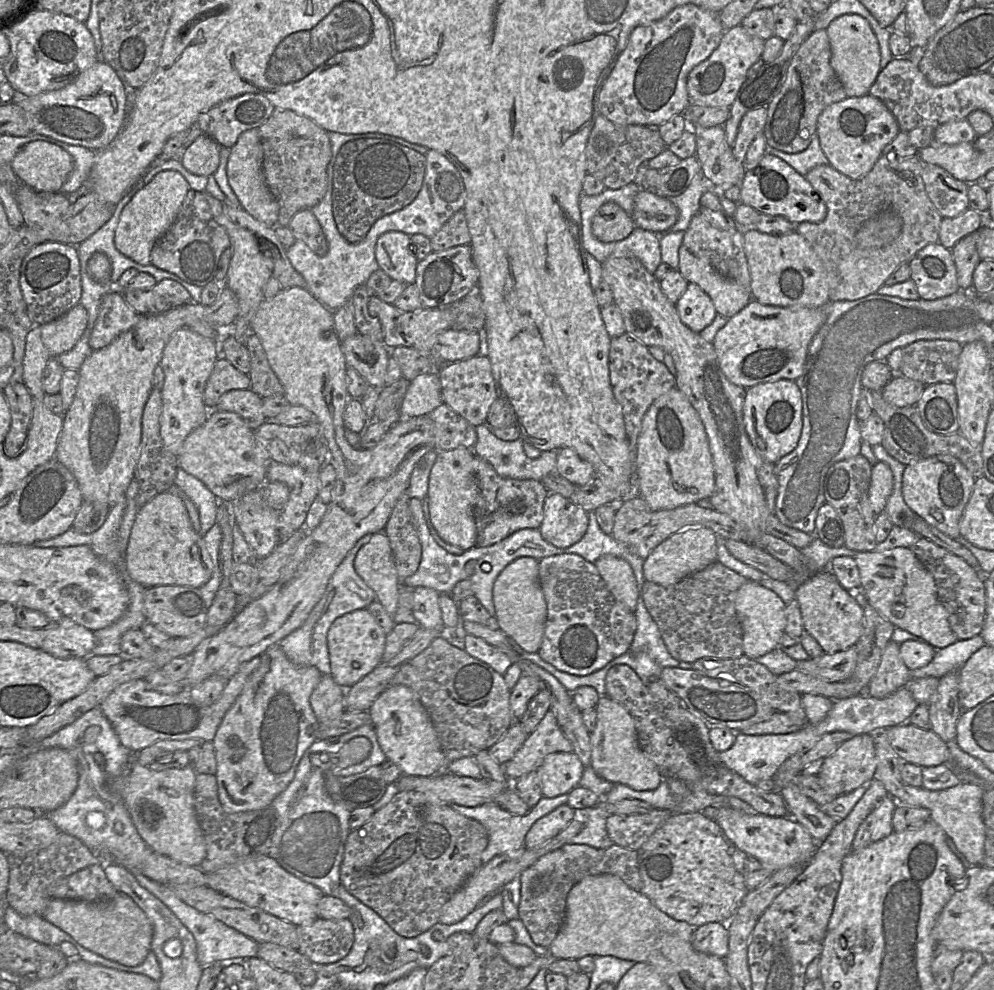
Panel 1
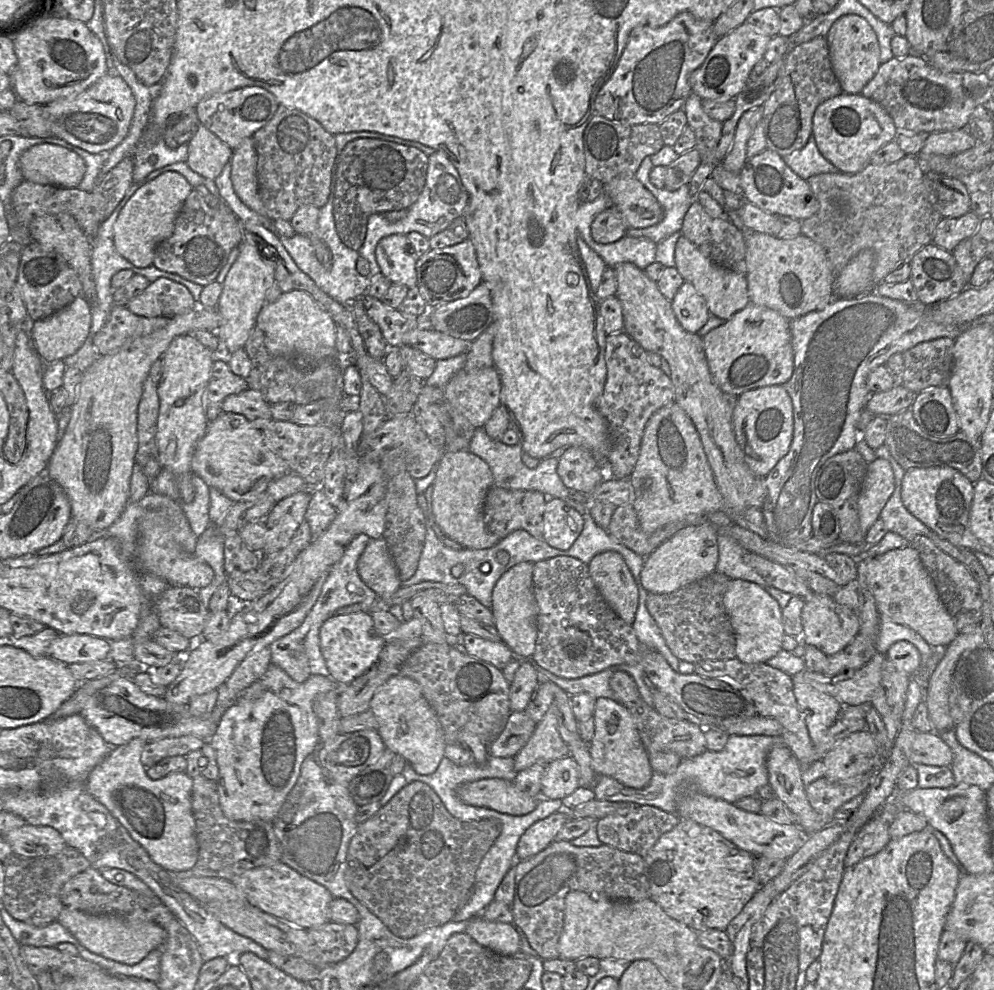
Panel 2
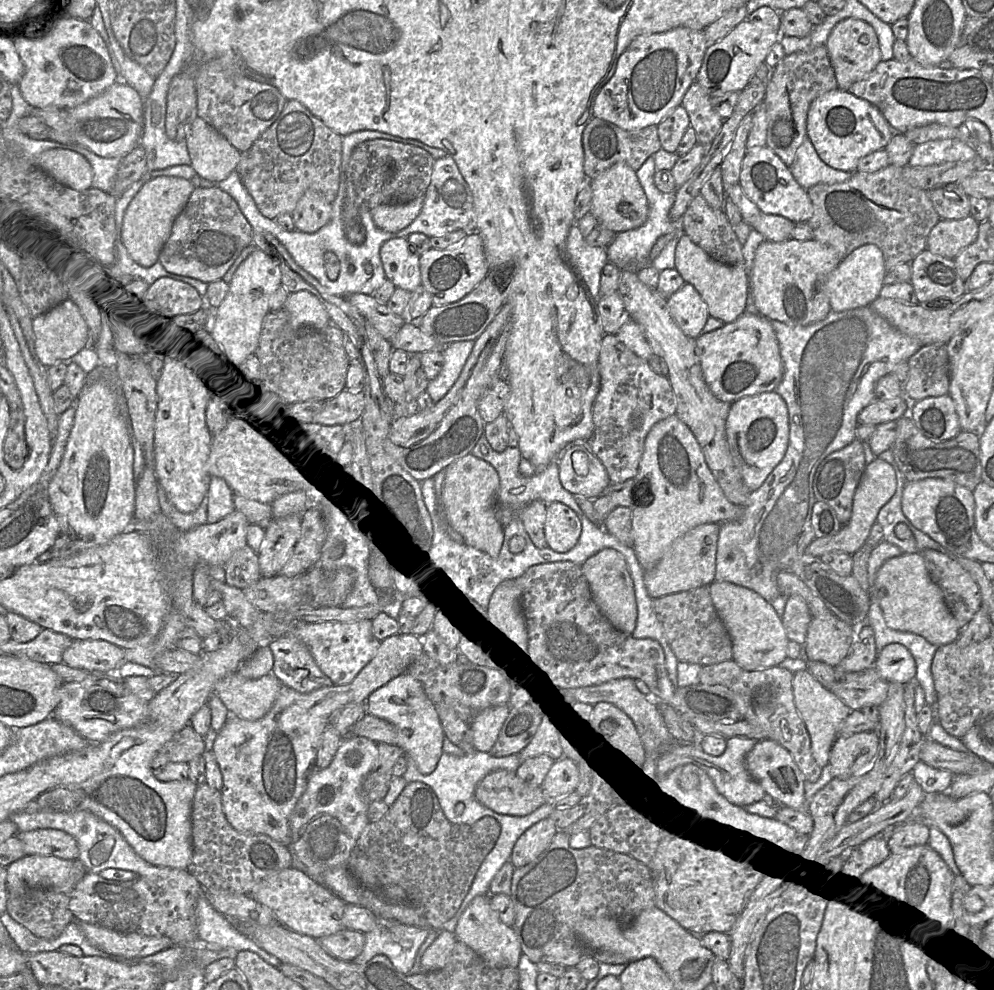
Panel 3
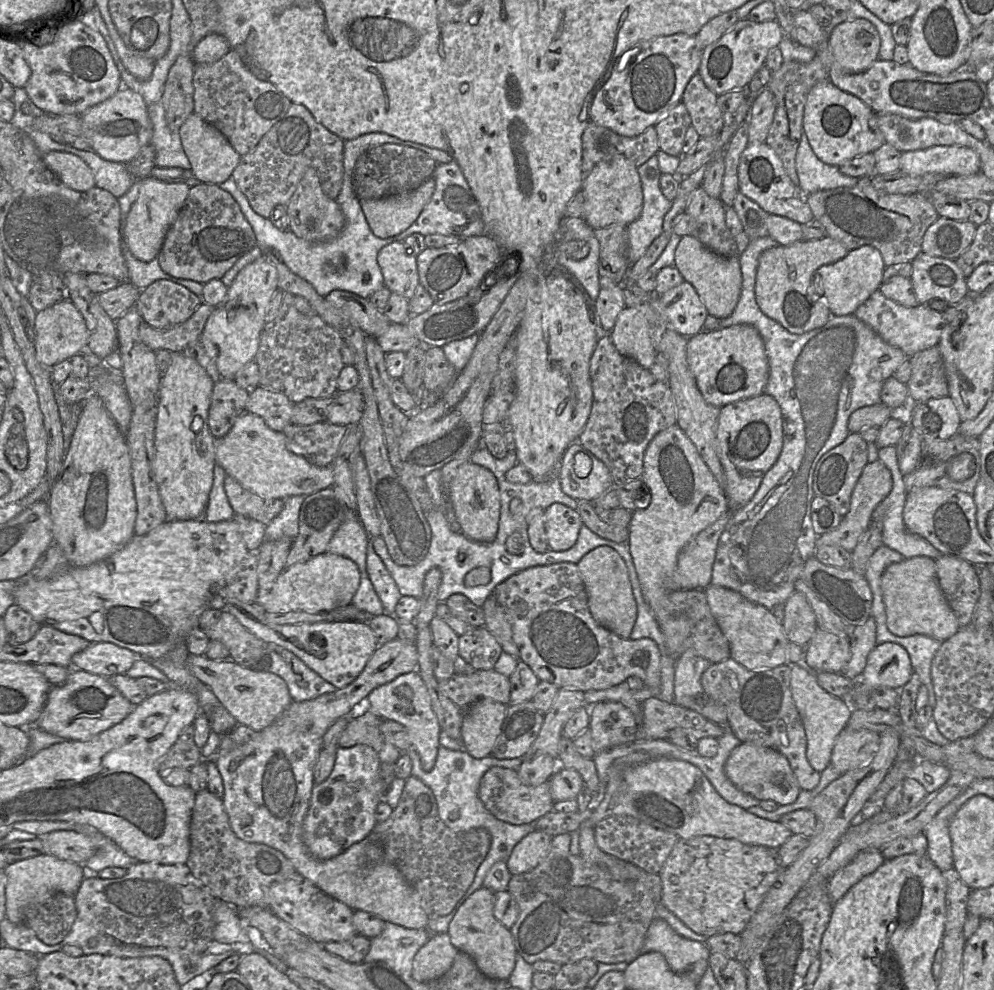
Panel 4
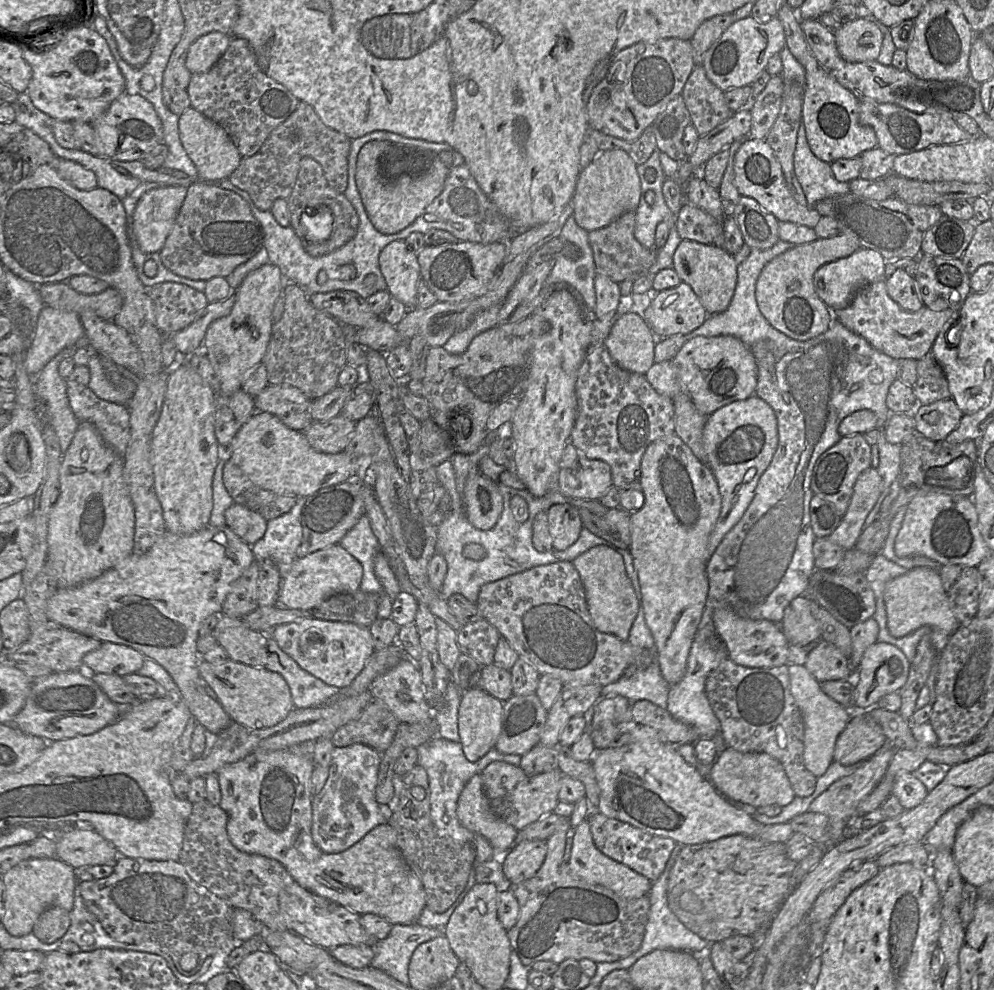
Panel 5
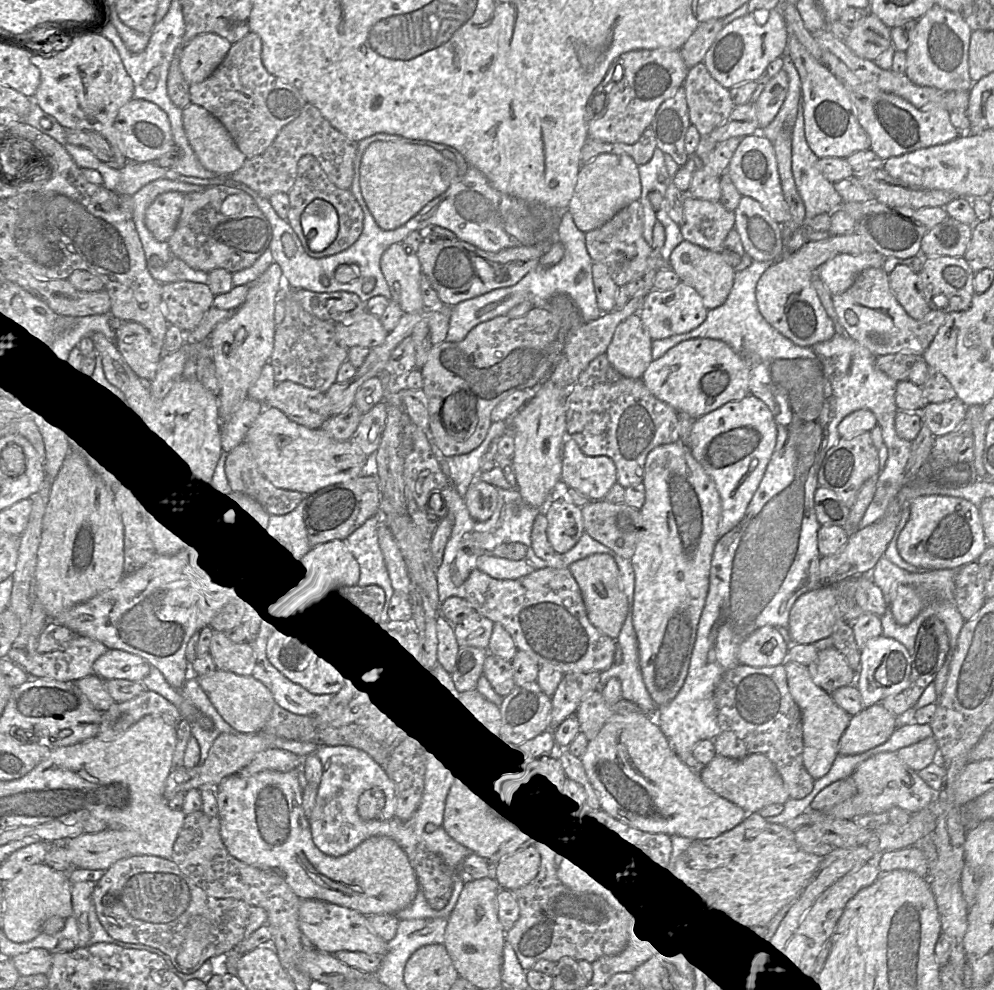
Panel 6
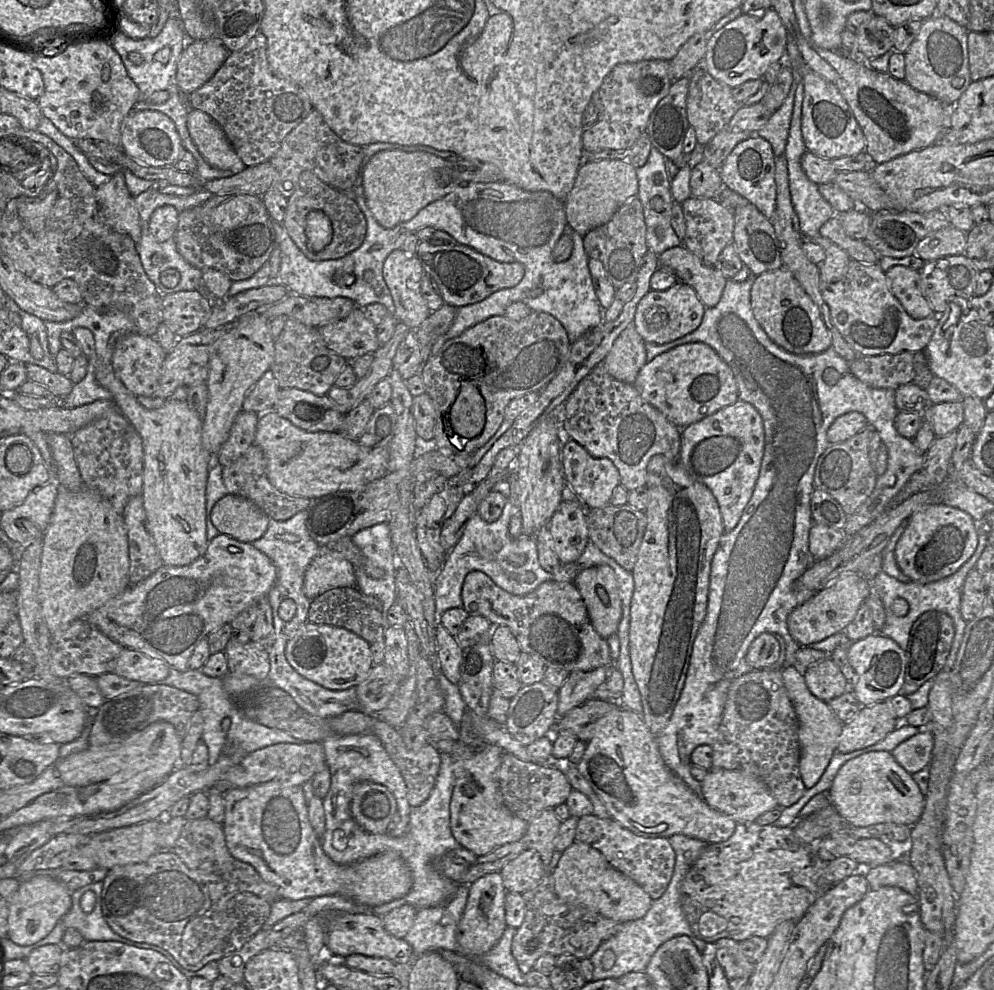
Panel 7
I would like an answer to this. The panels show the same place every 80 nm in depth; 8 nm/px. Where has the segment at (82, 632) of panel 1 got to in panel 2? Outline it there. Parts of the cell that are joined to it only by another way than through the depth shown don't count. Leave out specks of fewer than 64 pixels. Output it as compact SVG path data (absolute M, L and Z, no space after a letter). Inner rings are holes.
M59 634L49 647L49 656L66 665L108 659L107 640L86 634Z

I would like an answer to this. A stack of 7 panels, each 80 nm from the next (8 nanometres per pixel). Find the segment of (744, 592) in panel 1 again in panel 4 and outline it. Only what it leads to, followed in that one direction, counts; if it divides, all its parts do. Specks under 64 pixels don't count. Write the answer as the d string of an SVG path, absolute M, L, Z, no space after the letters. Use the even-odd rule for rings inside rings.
M709 584L704 591L710 611L730 645L730 658L748 670L775 668L787 663L788 644L773 612L737 591Z

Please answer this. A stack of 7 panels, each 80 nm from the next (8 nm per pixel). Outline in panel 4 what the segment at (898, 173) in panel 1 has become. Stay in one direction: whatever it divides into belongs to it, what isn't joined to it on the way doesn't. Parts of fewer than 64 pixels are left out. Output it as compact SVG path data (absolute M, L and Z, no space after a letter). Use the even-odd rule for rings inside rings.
M869 176L859 178L854 187L820 190L805 197L814 219L824 226L826 236L838 241L849 251L861 246L876 248L885 266L912 262L922 253L926 230L939 218L927 193L885 193L874 188Z

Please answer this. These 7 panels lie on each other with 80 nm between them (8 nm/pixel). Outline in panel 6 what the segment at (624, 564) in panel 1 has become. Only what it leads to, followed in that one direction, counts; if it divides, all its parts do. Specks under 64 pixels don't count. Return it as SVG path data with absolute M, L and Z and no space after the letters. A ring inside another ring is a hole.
M606 553L592 554L569 566L576 580L590 623L602 634L617 640L628 613L628 601L618 586L618 566Z

